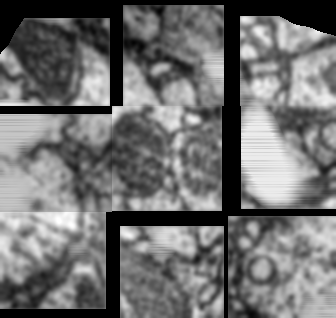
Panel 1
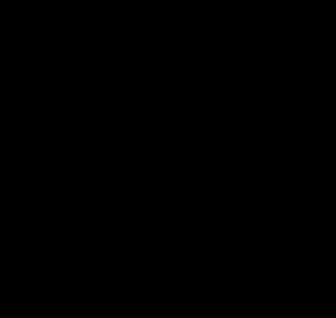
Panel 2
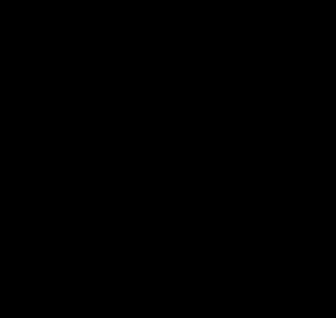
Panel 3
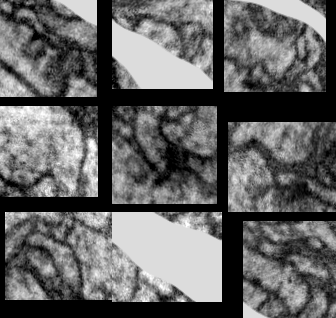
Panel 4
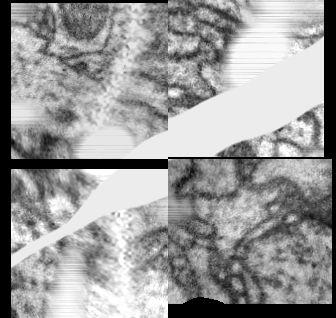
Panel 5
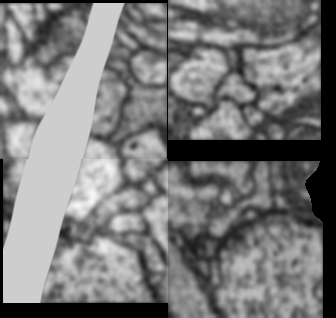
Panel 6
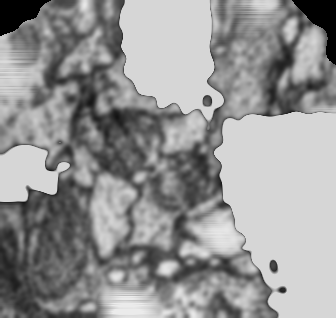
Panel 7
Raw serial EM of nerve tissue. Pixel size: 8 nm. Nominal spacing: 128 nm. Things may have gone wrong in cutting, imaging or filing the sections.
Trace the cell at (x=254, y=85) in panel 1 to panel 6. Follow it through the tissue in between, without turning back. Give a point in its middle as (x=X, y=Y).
(x=153, y=70)

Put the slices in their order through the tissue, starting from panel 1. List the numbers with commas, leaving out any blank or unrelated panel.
1, 7, 6, 5, 4

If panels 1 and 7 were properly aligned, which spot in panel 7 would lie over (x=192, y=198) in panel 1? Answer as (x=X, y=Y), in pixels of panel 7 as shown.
(x=156, y=199)

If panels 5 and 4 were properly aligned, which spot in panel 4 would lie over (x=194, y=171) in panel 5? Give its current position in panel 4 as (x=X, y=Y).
(x=40, y=89)

